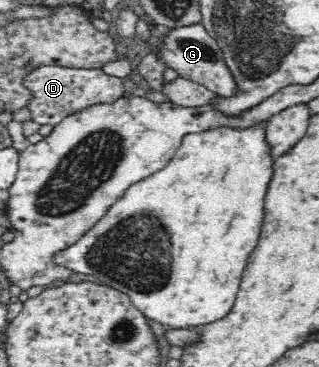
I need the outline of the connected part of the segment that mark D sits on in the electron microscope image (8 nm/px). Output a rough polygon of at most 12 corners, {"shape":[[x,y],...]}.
{"shape":[[40,65],[24,79],[31,119],[53,127],[112,103],[124,79]]}

